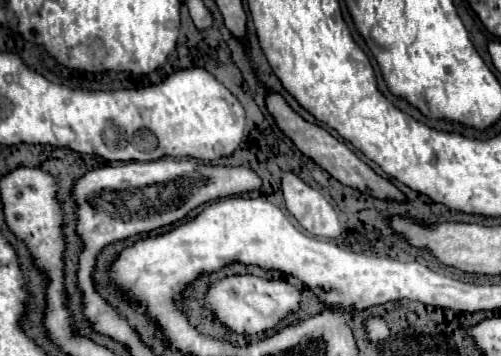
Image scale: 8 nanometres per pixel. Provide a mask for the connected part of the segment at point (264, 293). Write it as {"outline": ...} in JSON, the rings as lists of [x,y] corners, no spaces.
{"outline":[[[251,274],[229,276],[219,280],[209,288],[209,298],[207,298],[211,310],[215,312],[221,324],[229,326],[235,334],[247,334],[247,336],[263,334],[267,328],[277,326],[281,318],[285,318],[289,312],[299,308],[299,300],[301,292],[293,288],[289,282],[265,280]]]}

